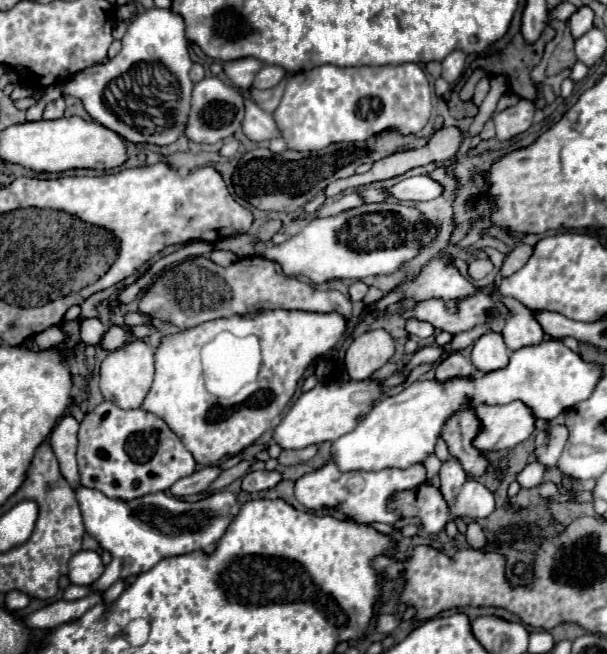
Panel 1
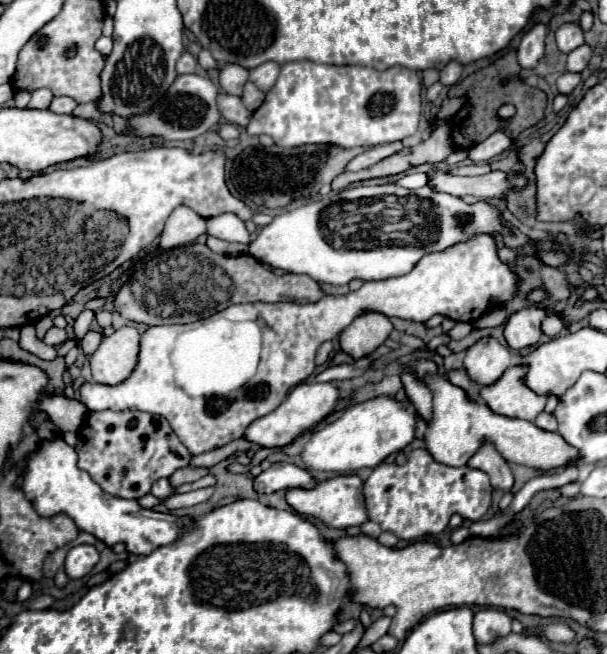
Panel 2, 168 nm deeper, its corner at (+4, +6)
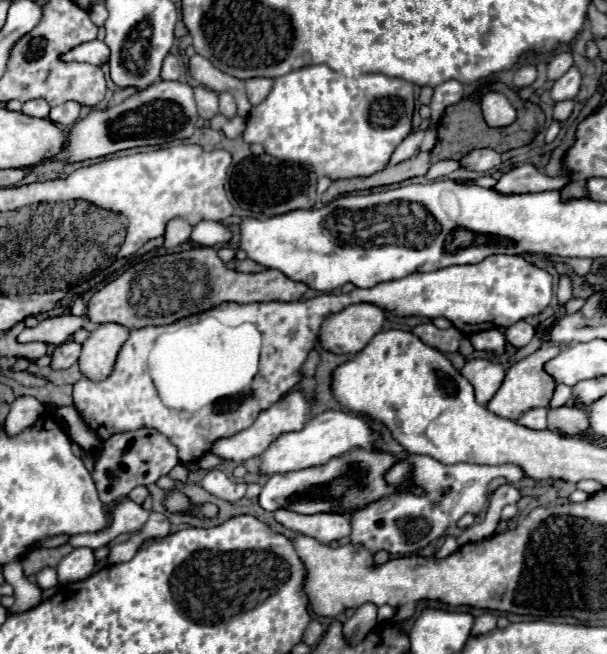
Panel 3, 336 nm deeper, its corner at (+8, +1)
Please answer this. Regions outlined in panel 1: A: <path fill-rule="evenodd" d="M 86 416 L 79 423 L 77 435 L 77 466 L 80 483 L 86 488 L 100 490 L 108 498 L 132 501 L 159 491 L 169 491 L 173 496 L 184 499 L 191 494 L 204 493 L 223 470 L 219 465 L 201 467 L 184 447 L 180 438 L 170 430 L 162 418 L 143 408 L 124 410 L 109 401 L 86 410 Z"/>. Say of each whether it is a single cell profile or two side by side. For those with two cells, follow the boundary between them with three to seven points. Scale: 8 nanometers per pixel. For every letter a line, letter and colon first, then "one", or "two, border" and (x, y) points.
A: two, border (198, 466), (188, 475), (180, 477), (169, 490)

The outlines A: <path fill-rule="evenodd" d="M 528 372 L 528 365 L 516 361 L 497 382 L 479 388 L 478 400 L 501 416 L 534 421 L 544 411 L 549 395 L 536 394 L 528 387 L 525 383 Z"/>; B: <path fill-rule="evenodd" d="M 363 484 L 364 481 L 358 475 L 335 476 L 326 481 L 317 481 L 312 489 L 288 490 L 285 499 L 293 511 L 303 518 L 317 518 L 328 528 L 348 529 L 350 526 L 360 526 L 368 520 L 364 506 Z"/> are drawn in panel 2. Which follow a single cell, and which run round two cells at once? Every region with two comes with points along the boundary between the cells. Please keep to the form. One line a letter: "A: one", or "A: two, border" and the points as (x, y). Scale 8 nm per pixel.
A: one
B: one

